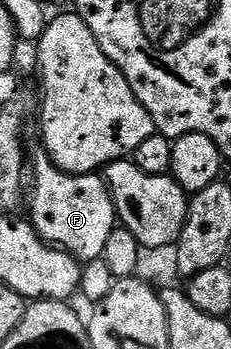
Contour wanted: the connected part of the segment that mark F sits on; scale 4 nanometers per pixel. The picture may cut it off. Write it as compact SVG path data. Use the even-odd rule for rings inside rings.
M38 148L34 154L34 191L29 191L28 206L29 202L28 221L44 241L67 250L82 264L102 257L104 244L116 229L116 215L110 188L101 173L66 174L55 168L45 149Z

